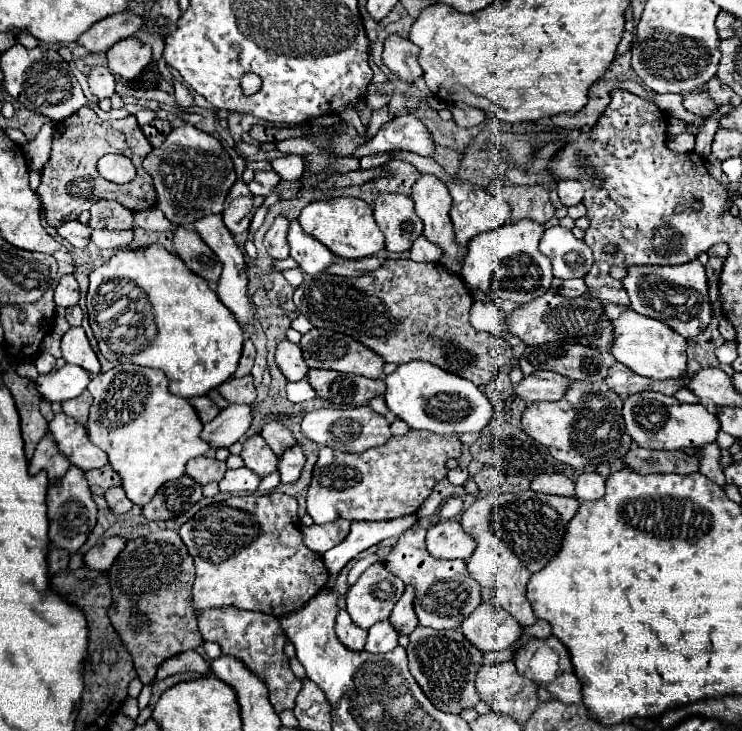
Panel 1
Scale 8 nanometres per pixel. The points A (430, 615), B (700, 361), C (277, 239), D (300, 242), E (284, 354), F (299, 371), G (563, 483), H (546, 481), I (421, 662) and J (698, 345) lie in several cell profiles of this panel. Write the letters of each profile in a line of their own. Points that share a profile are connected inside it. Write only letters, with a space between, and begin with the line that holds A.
A
B J
C
D
E F
G H
I

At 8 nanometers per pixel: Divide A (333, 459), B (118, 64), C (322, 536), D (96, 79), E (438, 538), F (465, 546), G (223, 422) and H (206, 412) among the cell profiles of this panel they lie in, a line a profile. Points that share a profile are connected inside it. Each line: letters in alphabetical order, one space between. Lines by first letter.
A
B
C
D
E F
G
H

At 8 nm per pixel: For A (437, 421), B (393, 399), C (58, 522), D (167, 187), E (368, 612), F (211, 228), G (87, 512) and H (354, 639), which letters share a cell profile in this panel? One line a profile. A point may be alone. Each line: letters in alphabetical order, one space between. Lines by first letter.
A B
C G
D
E
F
H

